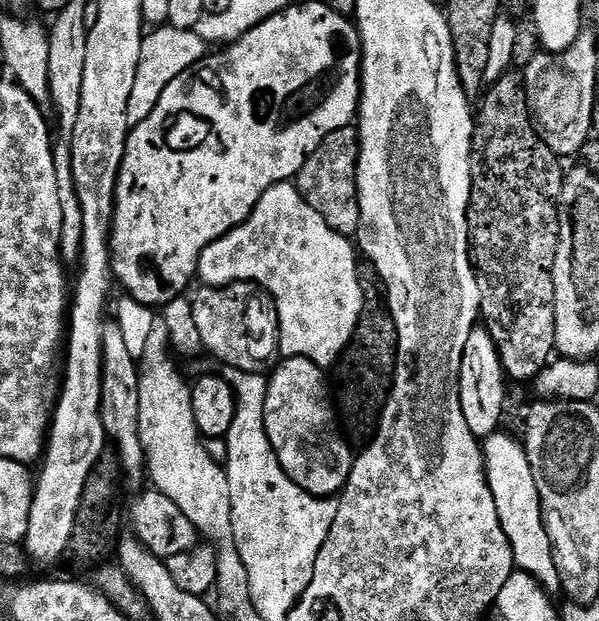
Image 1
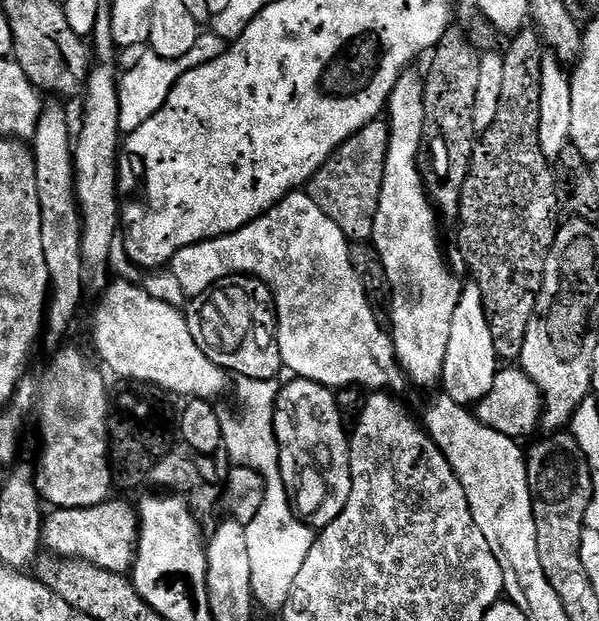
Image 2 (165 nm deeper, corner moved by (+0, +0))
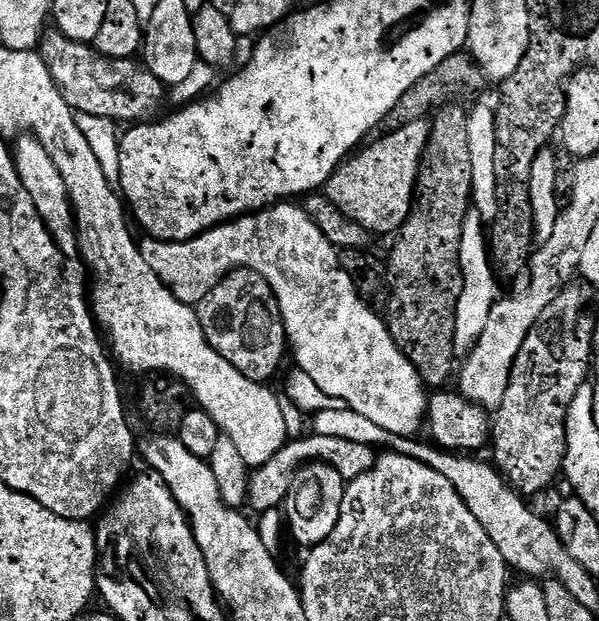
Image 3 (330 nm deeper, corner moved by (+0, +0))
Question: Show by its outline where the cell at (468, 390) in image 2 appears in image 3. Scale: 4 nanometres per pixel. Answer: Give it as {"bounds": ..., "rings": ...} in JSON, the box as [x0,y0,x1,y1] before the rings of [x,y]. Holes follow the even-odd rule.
{"bounds":[456,210,501,358],"rings":[[[474,210],[469,211],[466,222],[462,226],[460,269],[462,270],[462,298],[458,298],[456,354],[457,357],[464,358],[482,338],[482,332],[486,330],[486,321],[490,318],[490,310],[494,310],[497,299],[501,295],[500,288],[496,285],[498,273],[490,255],[490,240],[480,215]]]}

